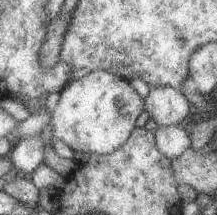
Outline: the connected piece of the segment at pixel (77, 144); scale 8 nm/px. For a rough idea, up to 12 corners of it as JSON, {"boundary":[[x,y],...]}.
{"boundary":[[98,70],[74,80],[52,114],[80,158],[128,144],[146,100]]}

